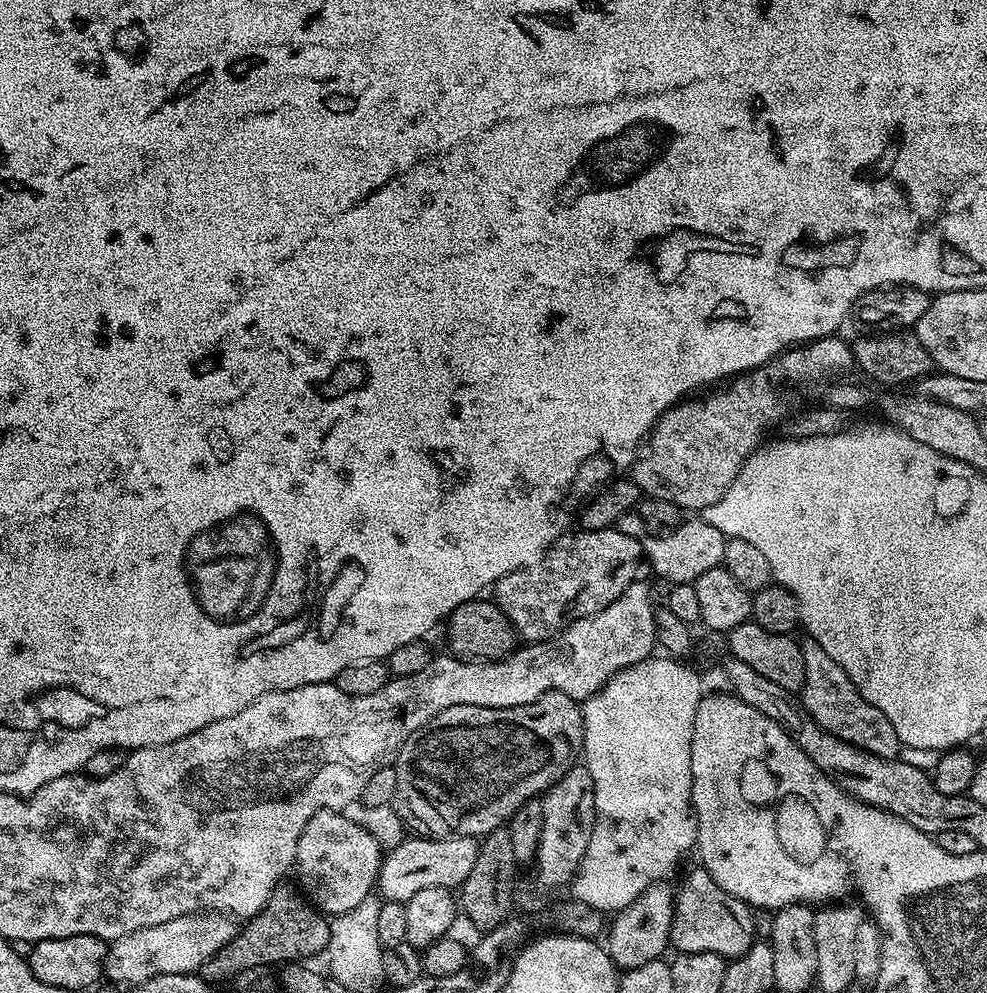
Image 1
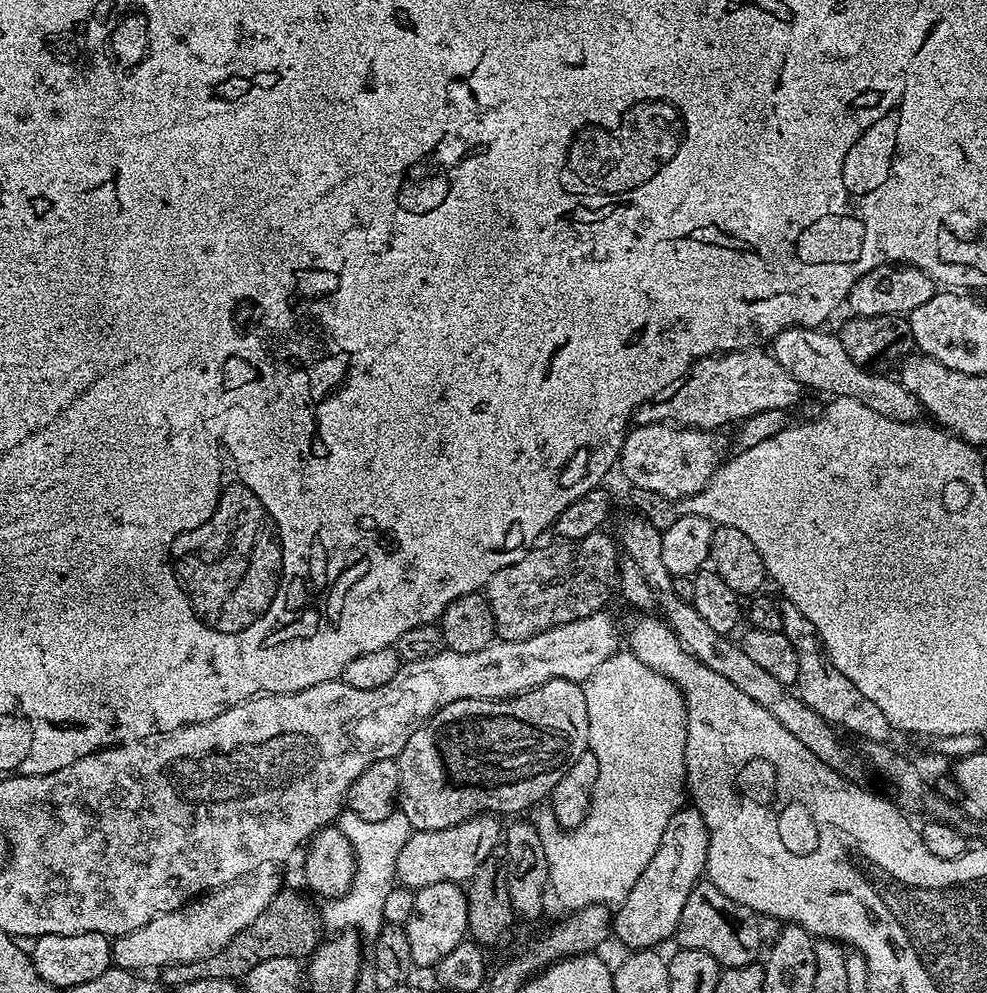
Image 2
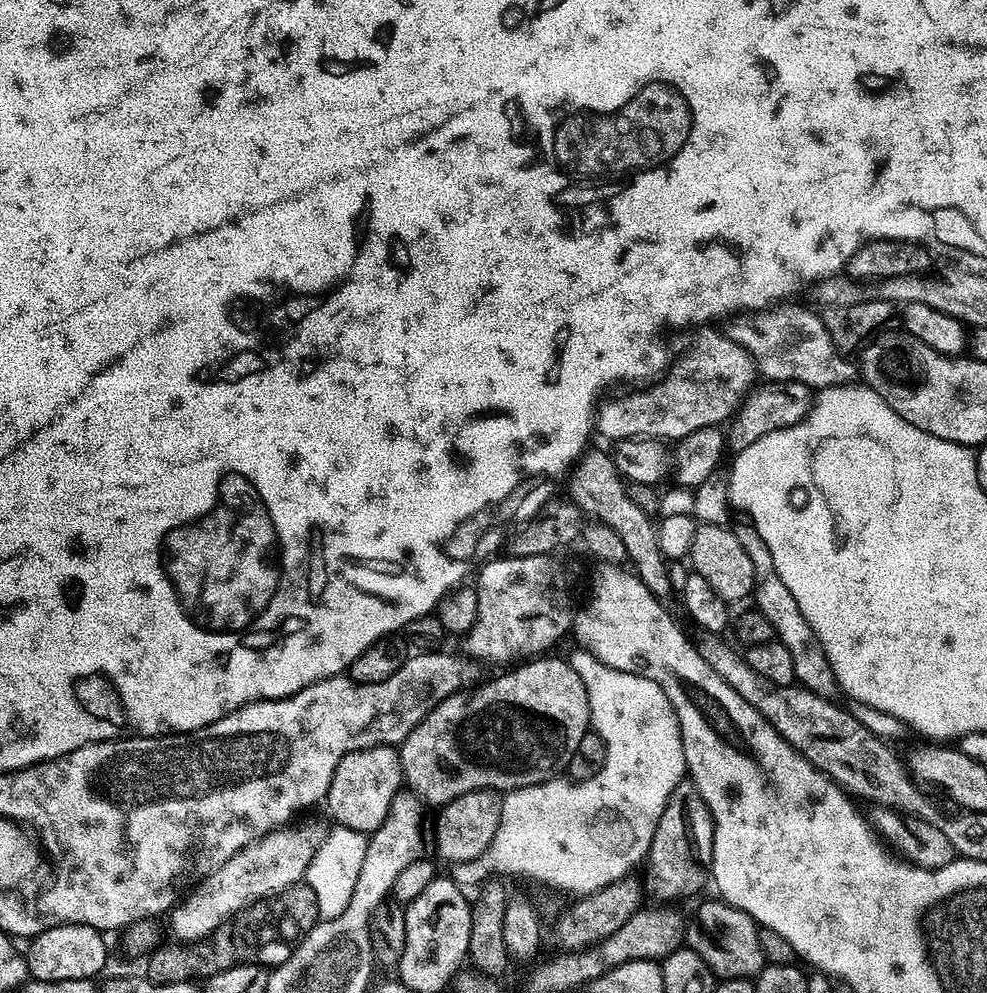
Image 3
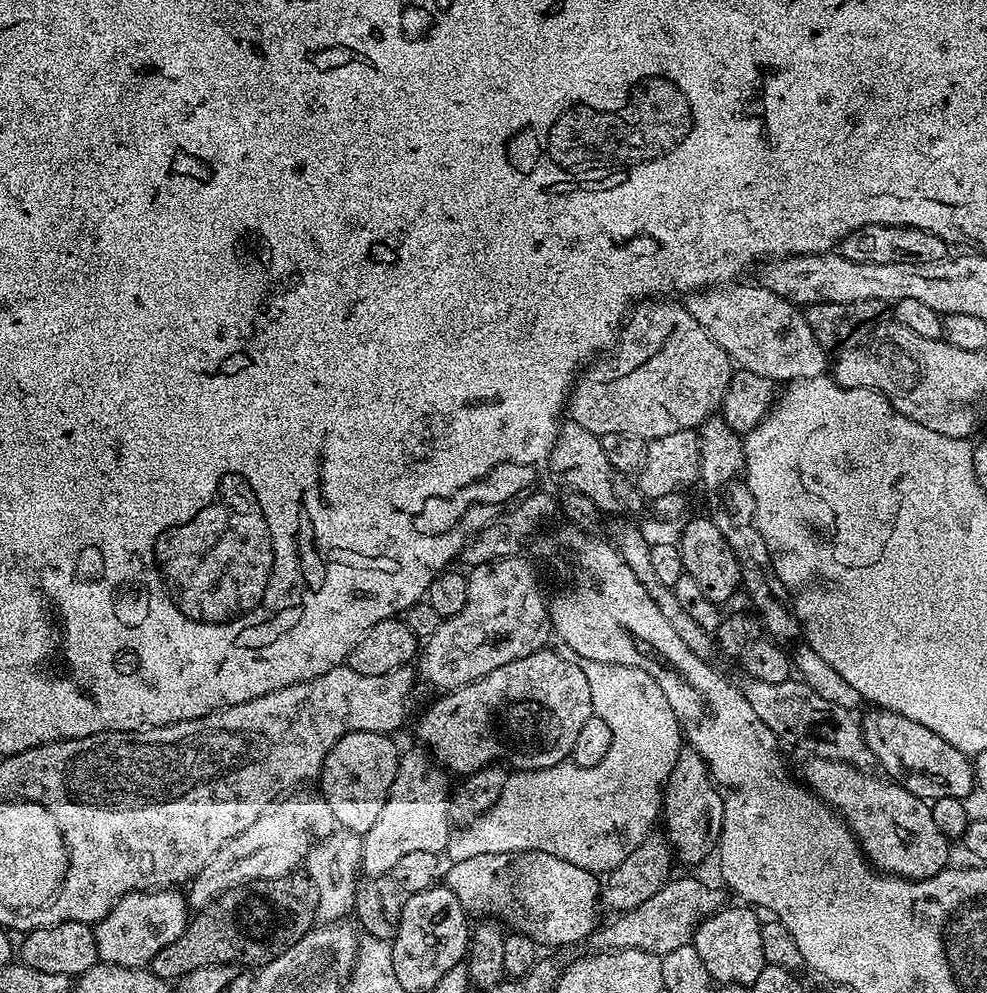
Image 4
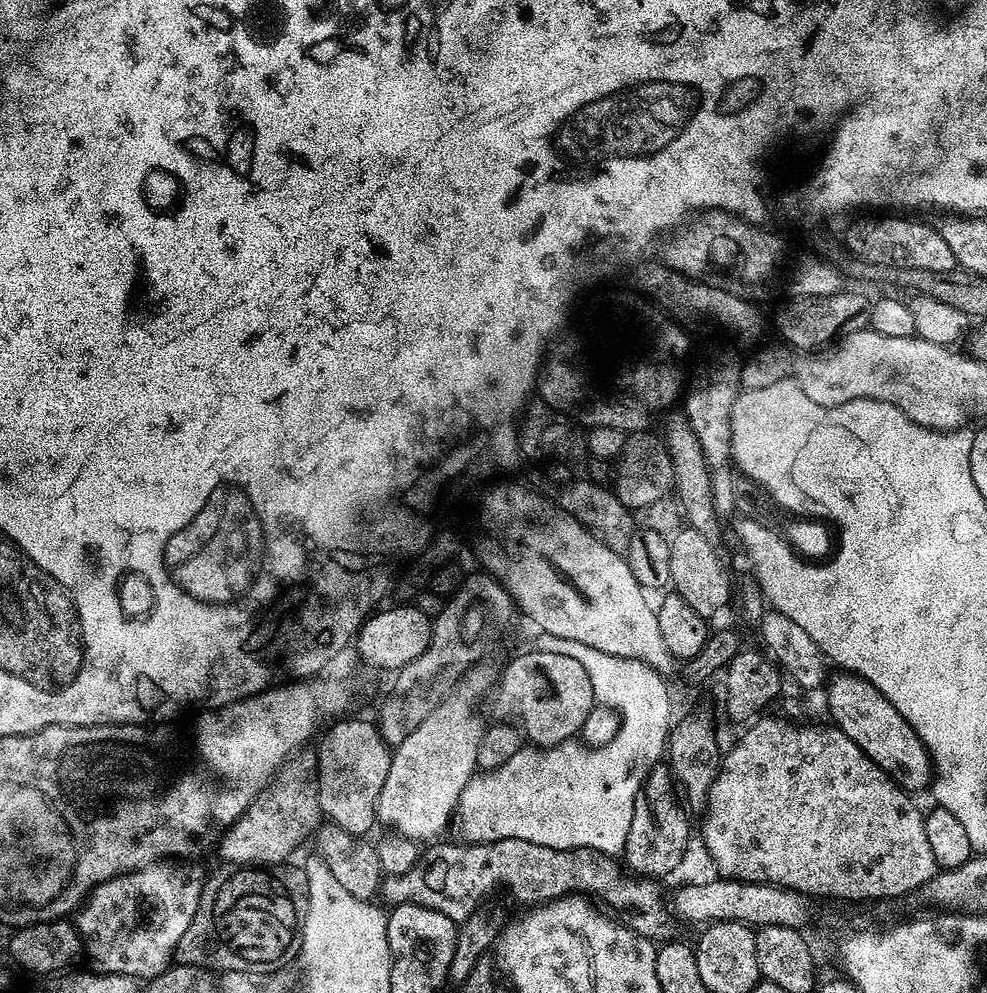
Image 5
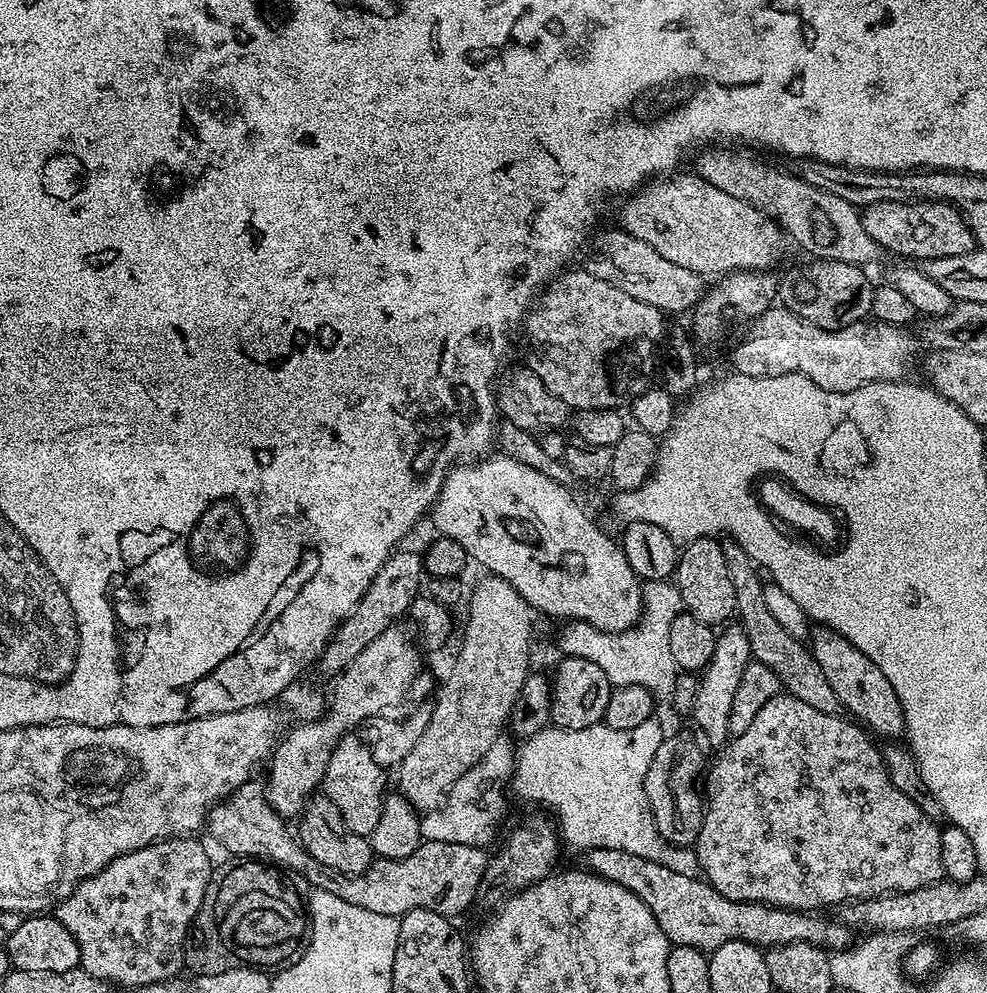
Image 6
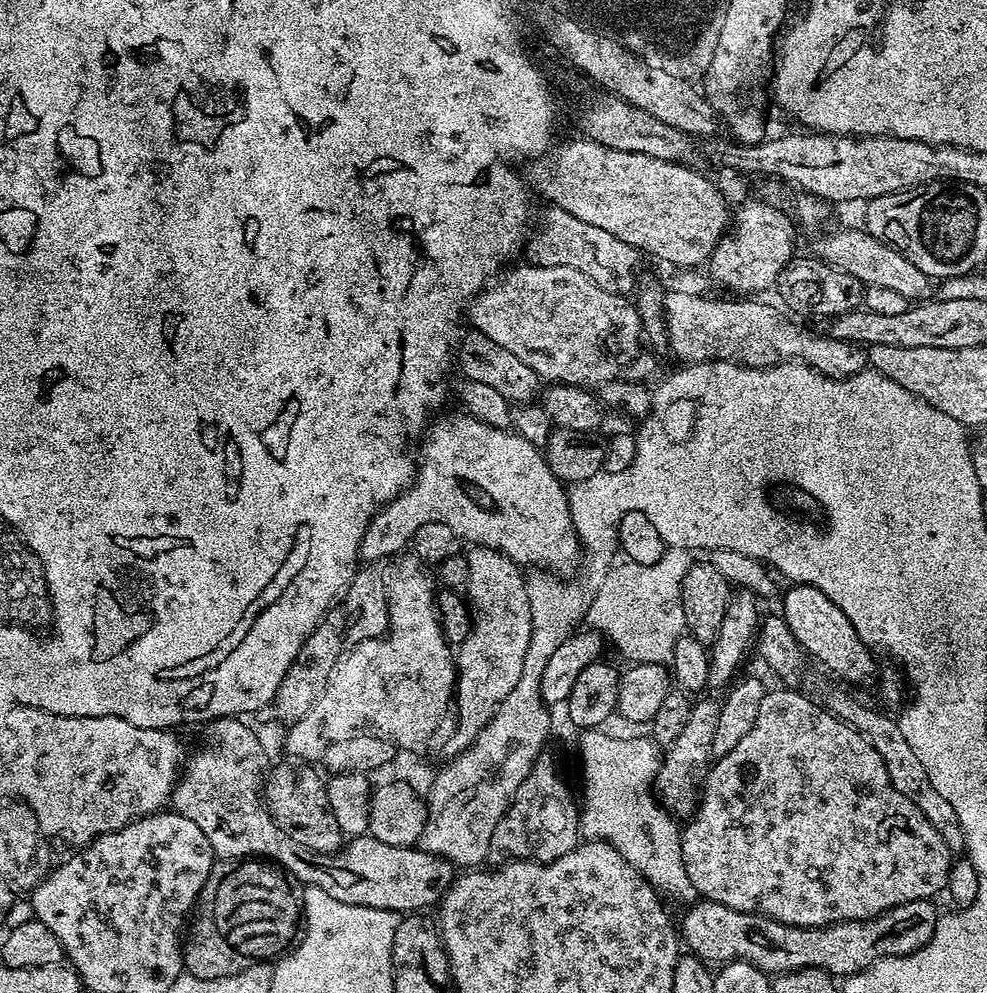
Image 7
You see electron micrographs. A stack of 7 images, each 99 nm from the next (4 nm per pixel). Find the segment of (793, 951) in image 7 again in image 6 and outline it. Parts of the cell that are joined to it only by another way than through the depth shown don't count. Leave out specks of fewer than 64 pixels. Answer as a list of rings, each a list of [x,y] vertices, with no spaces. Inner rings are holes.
[[[590,848],[583,853],[587,871],[595,872],[597,876],[606,878],[610,882],[618,882],[626,890],[638,894],[642,902],[654,914],[658,926],[666,934],[666,938],[673,945],[681,944],[696,948],[699,952],[711,954],[718,946],[726,946],[728,940],[741,940],[755,944],[761,950],[771,950],[781,948],[787,944],[797,944],[806,942],[825,950],[839,950],[849,947],[854,940],[853,929],[846,924],[841,924],[839,919],[827,920],[827,915],[813,914],[812,912],[793,912],[791,908],[773,908],[767,904],[748,904],[745,900],[731,900],[718,890],[714,890],[712,885],[695,875],[687,876],[678,870],[670,870],[653,860],[638,858],[626,850],[610,850],[609,848]]]

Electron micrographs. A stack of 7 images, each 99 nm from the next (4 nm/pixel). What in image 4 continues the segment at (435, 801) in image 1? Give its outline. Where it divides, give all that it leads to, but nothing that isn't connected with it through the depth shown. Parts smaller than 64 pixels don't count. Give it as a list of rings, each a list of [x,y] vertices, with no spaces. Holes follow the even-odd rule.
[[[541,650],[526,658],[506,662],[506,666],[498,666],[498,670],[490,670],[490,674],[474,682],[443,693],[437,704],[432,704],[425,710],[416,732],[425,744],[423,747],[429,753],[436,752],[434,760],[437,765],[443,766],[449,773],[457,772],[457,777],[463,778],[480,768],[495,765],[499,761],[496,759],[500,756],[500,748],[504,751],[505,758],[513,764],[511,767],[521,772],[533,772],[563,764],[571,757],[582,726],[586,726],[594,714],[590,682],[586,674],[582,674],[582,666],[575,659],[548,651]]]

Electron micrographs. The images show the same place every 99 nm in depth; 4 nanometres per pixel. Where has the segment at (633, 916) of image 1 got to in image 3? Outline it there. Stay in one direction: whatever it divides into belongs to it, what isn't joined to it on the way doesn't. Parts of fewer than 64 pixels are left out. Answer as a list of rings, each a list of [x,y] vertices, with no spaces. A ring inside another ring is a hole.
[[[681,782],[669,798],[666,810],[662,810],[662,818],[658,818],[658,830],[654,830],[643,869],[643,891],[657,896],[660,902],[674,902],[670,900],[702,891],[704,883],[707,885],[710,880],[713,850],[714,822],[710,810],[691,782]]]

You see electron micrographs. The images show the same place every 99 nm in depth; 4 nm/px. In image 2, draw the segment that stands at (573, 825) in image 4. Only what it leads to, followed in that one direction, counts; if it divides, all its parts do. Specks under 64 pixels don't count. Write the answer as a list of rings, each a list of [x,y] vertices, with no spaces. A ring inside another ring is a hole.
[[[617,650],[610,658],[606,658],[606,662],[602,662],[602,666],[598,666],[590,674],[588,680],[583,681],[582,687],[586,694],[590,750],[598,758],[598,766],[600,767],[596,785],[592,791],[592,804],[589,805],[583,822],[577,824],[571,830],[561,828],[560,823],[556,821],[556,817],[552,815],[551,811],[544,810],[544,812],[540,812],[534,817],[536,829],[542,838],[542,846],[546,850],[550,892],[551,895],[552,892],[556,895],[556,900],[562,907],[568,908],[564,910],[585,908],[591,904],[619,905],[620,901],[626,898],[626,894],[630,894],[634,882],[638,882],[642,870],[646,870],[646,866],[650,866],[650,858],[654,858],[654,850],[658,850],[658,842],[662,842],[662,834],[665,833],[670,818],[681,808],[686,800],[686,773],[684,767],[686,766],[686,726],[688,725],[688,715],[684,705],[684,693],[680,691],[678,685],[670,682],[670,678],[658,674],[658,670],[650,670],[650,666],[646,666],[646,662],[638,662],[638,658],[633,652]]]

